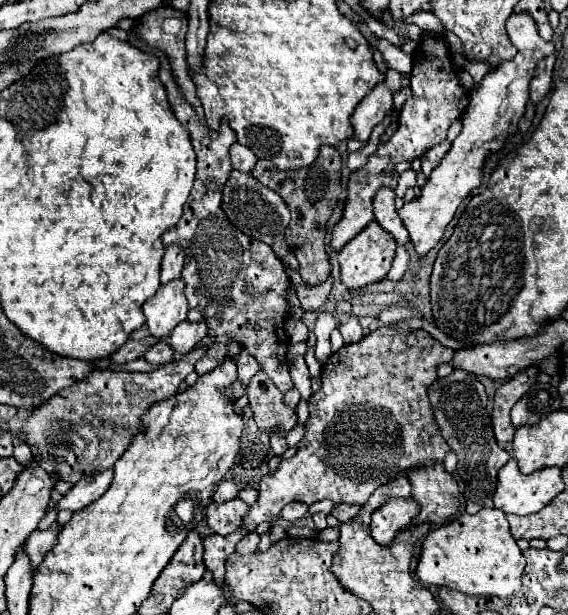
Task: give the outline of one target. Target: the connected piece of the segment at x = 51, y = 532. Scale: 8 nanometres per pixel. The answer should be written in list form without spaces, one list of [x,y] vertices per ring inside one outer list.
[[[53,523],[45,531],[39,531],[39,529],[33,531],[33,535],[25,541],[23,551],[29,557],[33,573],[37,573],[37,567],[43,563],[45,553],[49,553],[55,547],[55,543],[57,543],[57,529],[59,529],[59,523]]]

